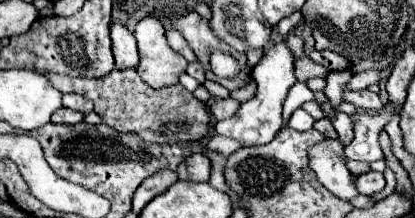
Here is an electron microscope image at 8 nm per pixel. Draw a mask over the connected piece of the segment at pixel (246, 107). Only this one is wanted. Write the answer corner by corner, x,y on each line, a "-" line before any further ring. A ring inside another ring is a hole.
280,41
276,45
272,45
264,57
260,59
260,63
254,67
254,73
252,73
258,89
256,89
256,95
244,103
240,103
238,111
228,117
228,119
222,119
216,123
216,131
220,135
226,135
226,137
234,137
236,141
240,141
244,147
250,147
250,145
264,145
264,143
270,143
274,139
274,135
282,129
282,105
284,105
284,99
290,91
290,87
296,83
296,75
294,75
294,55
292,51
288,49
286,41

